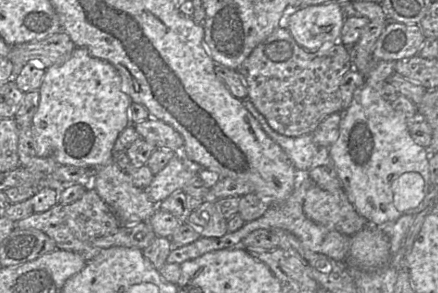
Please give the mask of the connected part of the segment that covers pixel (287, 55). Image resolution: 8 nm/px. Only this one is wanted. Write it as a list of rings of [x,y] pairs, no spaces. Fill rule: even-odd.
[[[279,26],[254,48],[237,71],[245,80],[247,99],[264,116],[269,126],[283,136],[300,137],[312,134],[325,118],[341,112],[339,87],[343,77],[352,68],[348,48],[341,43],[318,51],[307,51],[296,43],[288,29]]]

